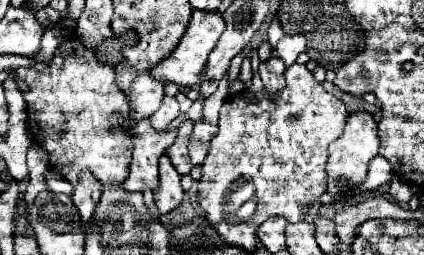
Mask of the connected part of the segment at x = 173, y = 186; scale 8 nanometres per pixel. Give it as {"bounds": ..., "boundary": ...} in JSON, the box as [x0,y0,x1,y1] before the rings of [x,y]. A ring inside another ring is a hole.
{"bounds":[153,155,185,215],"boundary":[[[167,155],[159,159],[159,185],[153,191],[153,195],[155,195],[155,205],[159,209],[159,215],[173,211],[183,201],[185,193],[181,189],[181,175],[177,175]]]}

